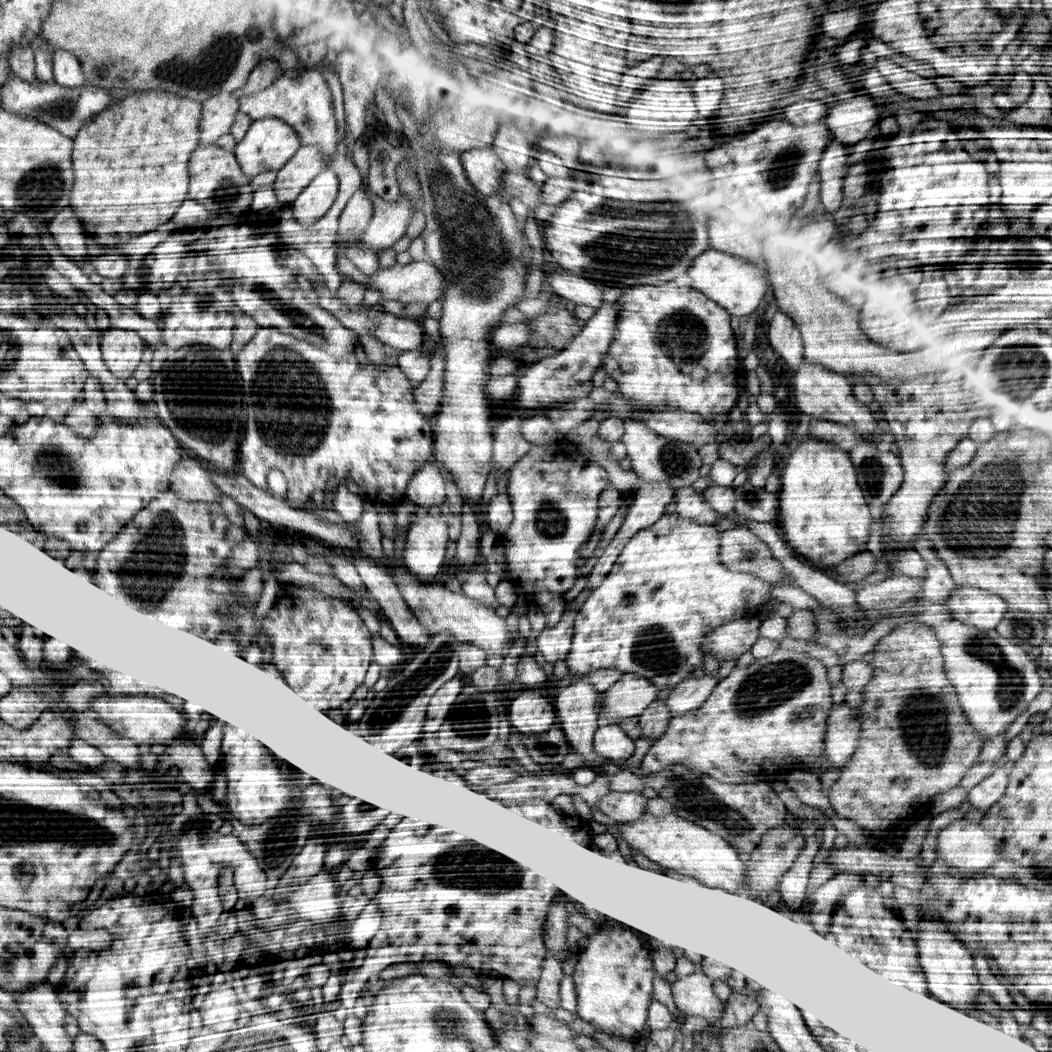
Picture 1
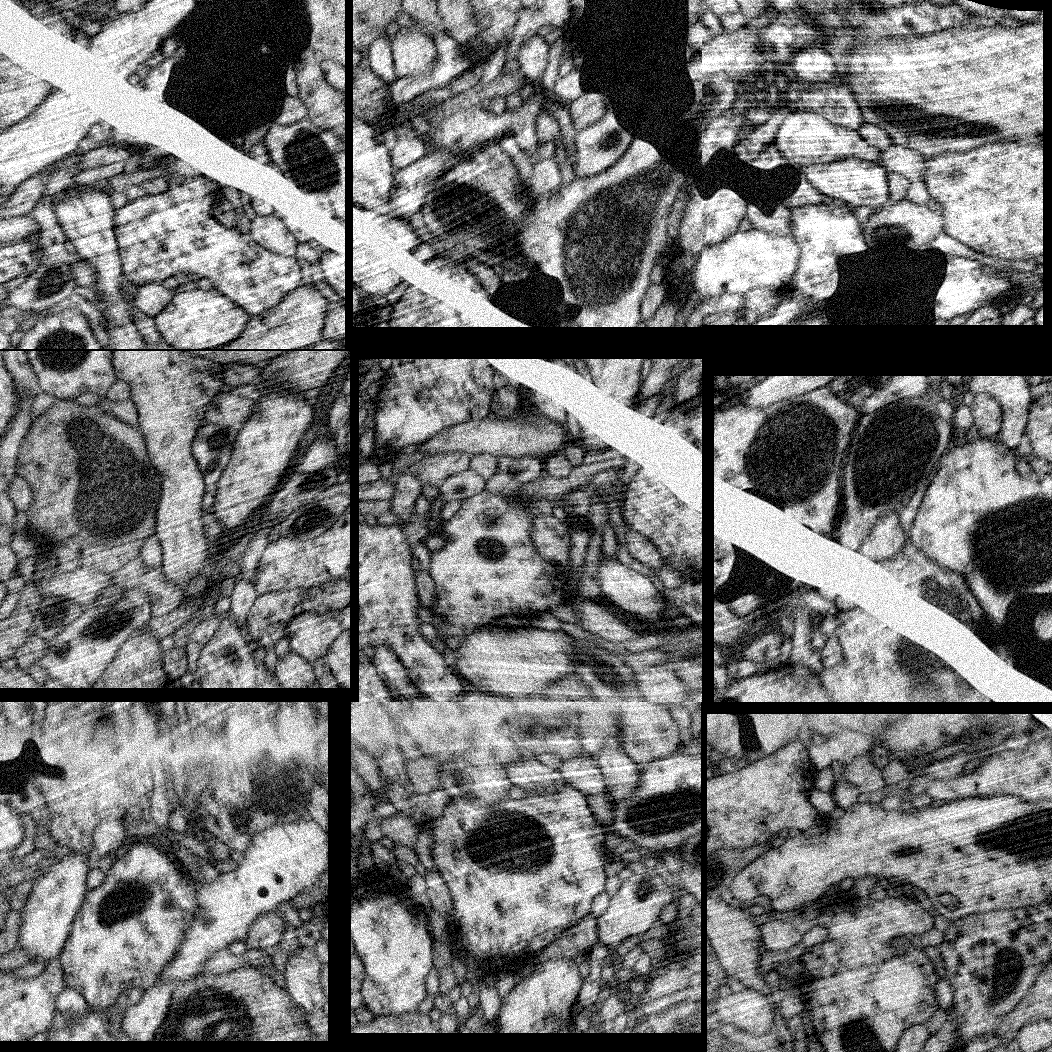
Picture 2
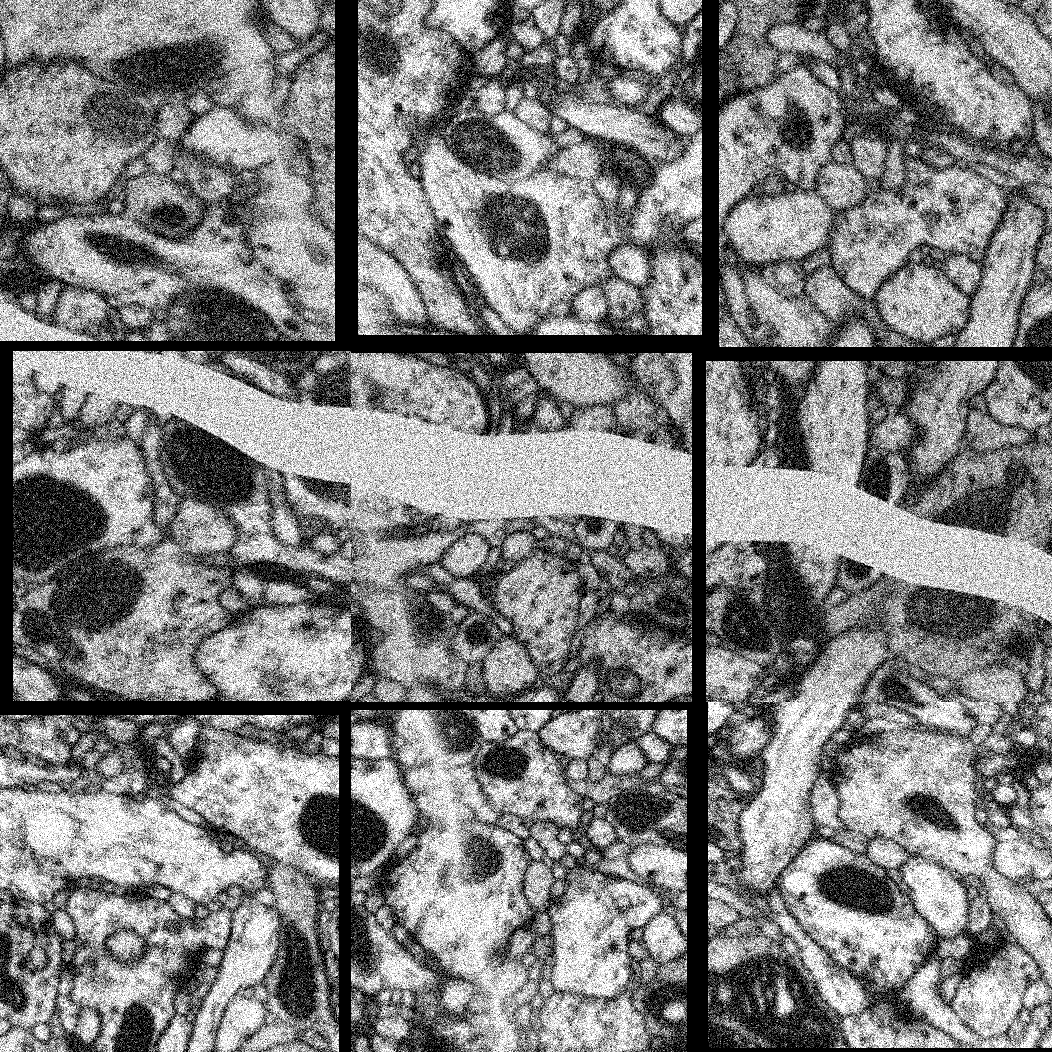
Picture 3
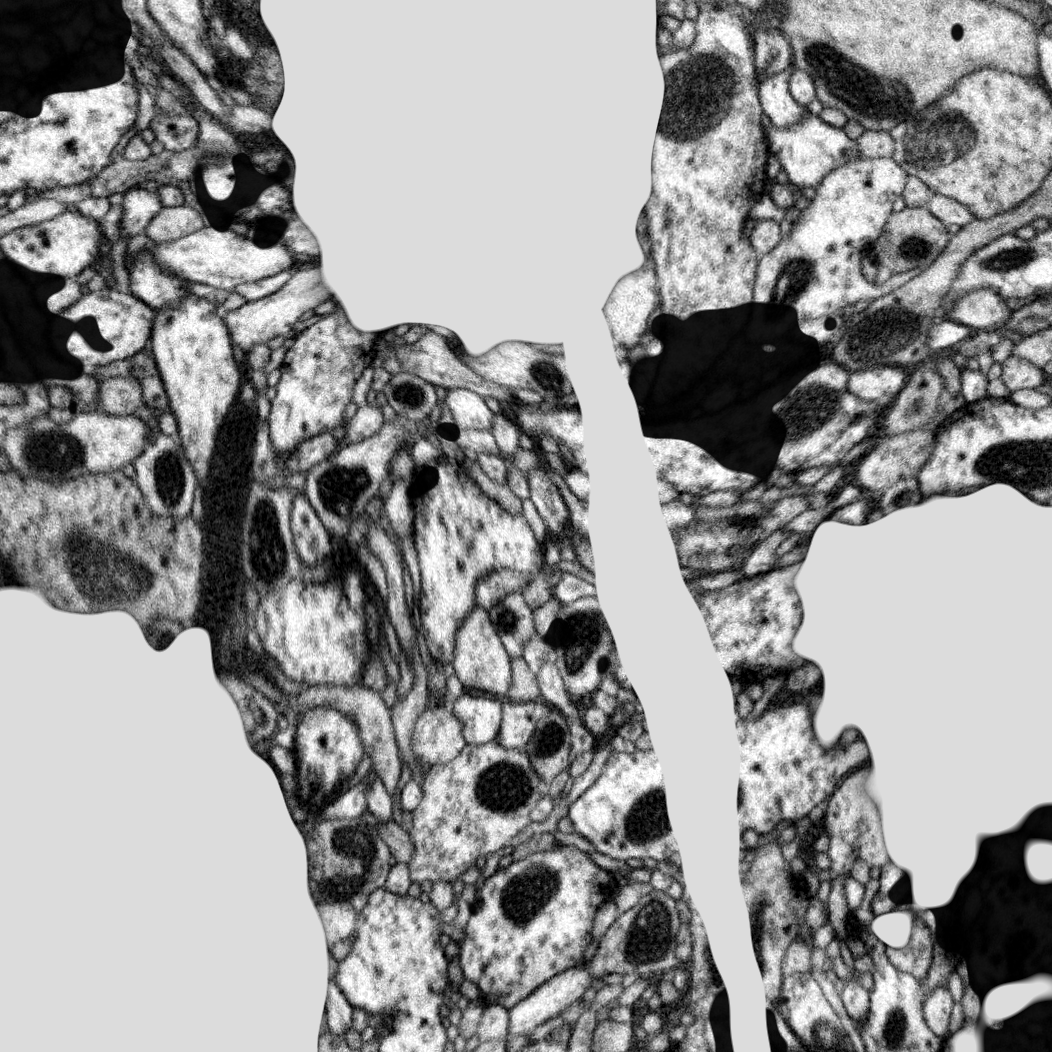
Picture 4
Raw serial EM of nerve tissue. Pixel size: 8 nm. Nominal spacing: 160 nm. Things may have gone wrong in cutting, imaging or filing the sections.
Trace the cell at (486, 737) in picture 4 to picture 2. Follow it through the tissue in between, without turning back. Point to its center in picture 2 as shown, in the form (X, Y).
(365, 562)

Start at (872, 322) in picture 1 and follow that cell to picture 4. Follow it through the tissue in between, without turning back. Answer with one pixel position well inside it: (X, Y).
(108, 324)

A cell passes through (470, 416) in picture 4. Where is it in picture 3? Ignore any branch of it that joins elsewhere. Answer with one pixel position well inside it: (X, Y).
(596, 423)

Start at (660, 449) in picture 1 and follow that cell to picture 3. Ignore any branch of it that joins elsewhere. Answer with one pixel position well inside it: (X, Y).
(637, 410)

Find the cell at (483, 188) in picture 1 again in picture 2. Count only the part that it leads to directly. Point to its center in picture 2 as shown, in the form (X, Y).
(593, 149)

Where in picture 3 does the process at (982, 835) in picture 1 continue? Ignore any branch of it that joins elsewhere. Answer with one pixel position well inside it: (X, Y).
(1020, 862)

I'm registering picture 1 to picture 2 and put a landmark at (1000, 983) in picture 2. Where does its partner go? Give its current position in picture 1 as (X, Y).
(17, 984)

